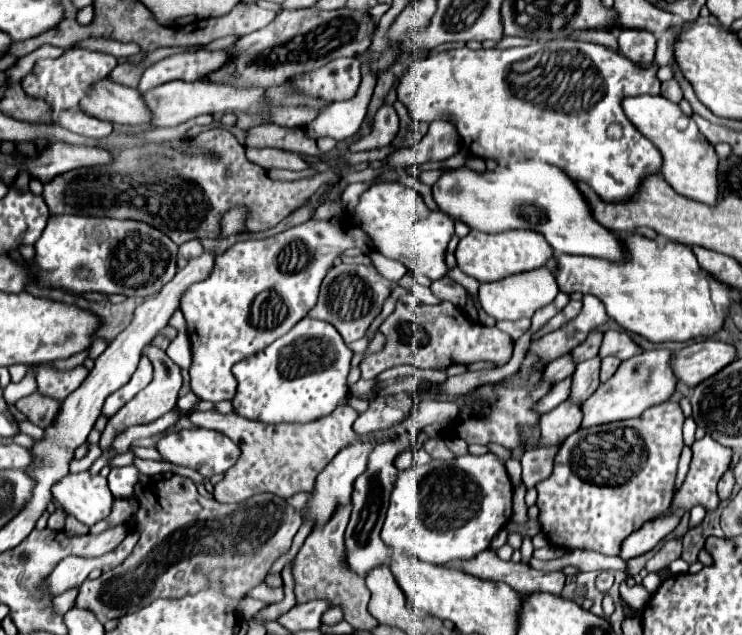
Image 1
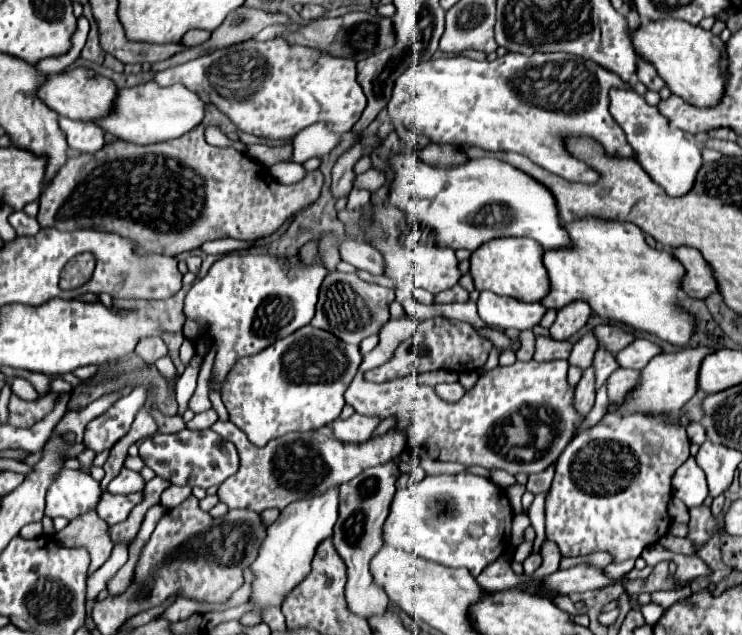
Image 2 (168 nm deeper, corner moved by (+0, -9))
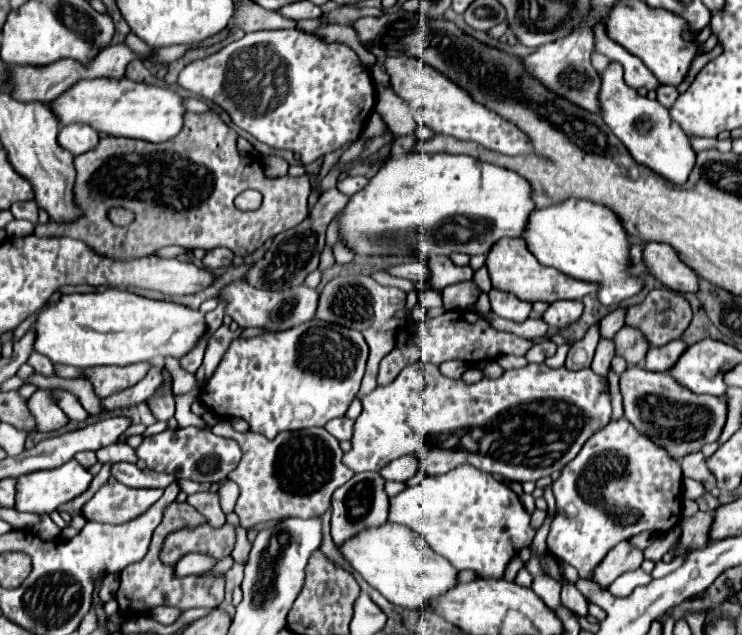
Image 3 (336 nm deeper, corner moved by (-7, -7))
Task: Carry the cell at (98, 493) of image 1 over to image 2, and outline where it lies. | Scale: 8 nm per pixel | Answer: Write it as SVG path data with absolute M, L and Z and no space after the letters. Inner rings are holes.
M65 470L61 476L57 476L57 480L53 480L53 486L49 486L45 496L45 516L63 516L71 520L97 506L99 498L99 482L93 480L89 472Z

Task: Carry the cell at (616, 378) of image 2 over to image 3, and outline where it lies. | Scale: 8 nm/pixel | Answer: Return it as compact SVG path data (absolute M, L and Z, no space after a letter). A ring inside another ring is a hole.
M628 366L620 374L620 392L624 398L624 418L658 446L672 452L674 458L700 450L704 444L718 440L726 422L726 398L696 396L672 382L666 372L650 372L640 366Z

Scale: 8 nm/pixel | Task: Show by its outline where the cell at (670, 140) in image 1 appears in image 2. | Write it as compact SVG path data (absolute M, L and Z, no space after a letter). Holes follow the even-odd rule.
M611 88L609 92L609 112L613 120L623 128L629 146L633 148L635 160L641 168L669 194L683 196L691 190L695 174L701 168L701 148L695 140L681 130L673 130L669 120L657 112L655 106L649 106L643 96L631 88Z

